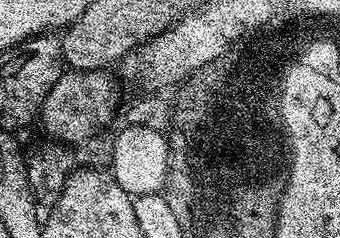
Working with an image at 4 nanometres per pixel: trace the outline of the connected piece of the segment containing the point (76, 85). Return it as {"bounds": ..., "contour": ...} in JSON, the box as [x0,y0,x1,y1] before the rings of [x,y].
{"bounds":[40,70,118,146],"contour":[[[106,70],[100,72],[63,71],[56,86],[48,90],[48,98],[44,98],[40,113],[42,128],[54,139],[51,141],[76,146],[89,136],[99,135],[105,129],[102,127],[113,118],[114,111],[118,108],[118,88],[114,85],[110,74]]]}

